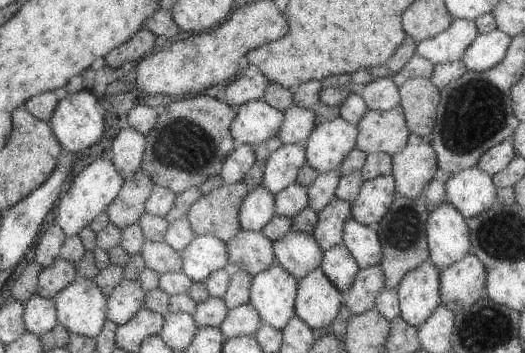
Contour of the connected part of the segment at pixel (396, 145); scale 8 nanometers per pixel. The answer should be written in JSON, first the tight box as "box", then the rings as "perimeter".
{"box":[354,106,410,157],"perimeter":[[[399,106],[388,111],[368,110],[356,129],[354,149],[365,155],[380,152],[391,157],[403,149],[410,135]]]}

